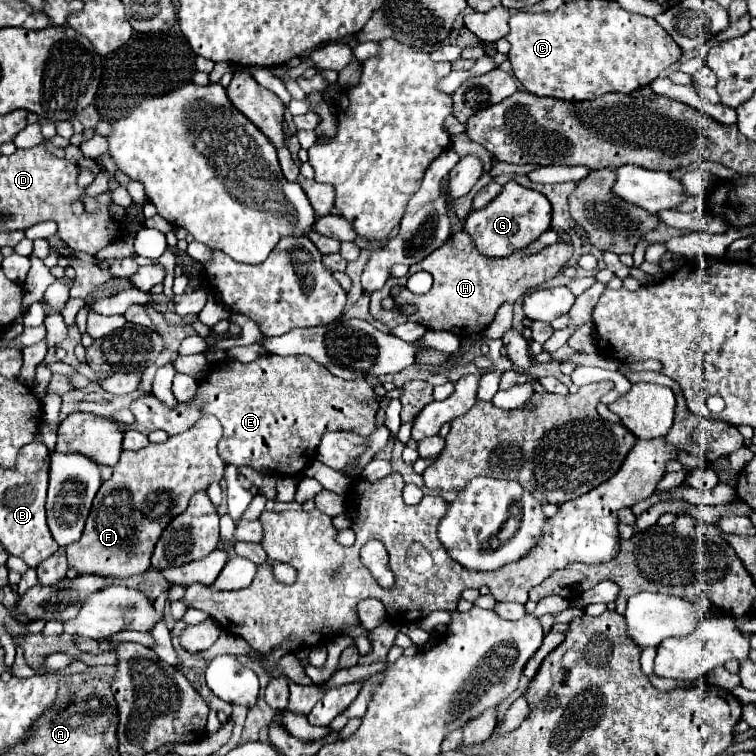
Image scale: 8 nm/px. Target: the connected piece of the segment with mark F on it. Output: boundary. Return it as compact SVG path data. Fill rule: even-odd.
M202 415L194 427L170 437L166 443L148 443L138 451L124 449L110 481L104 481L94 497L82 539L64 549L68 565L78 573L98 573L108 579L148 571L158 535L170 525L170 519L186 511L194 493L222 481L226 465L216 451L220 437L222 425L218 419Z

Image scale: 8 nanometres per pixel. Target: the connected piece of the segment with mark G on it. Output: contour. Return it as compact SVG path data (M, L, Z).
M508 181L490 205L486 205L480 211L472 211L464 221L464 231L472 237L478 251L486 257L506 257L534 239L538 239L548 227L552 219L552 207L550 201L532 189L526 189L514 181Z

